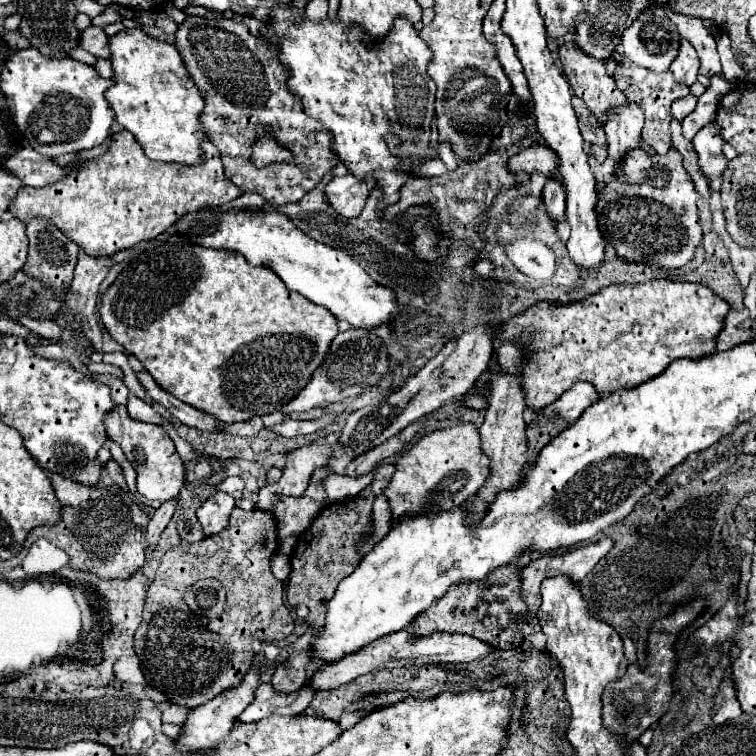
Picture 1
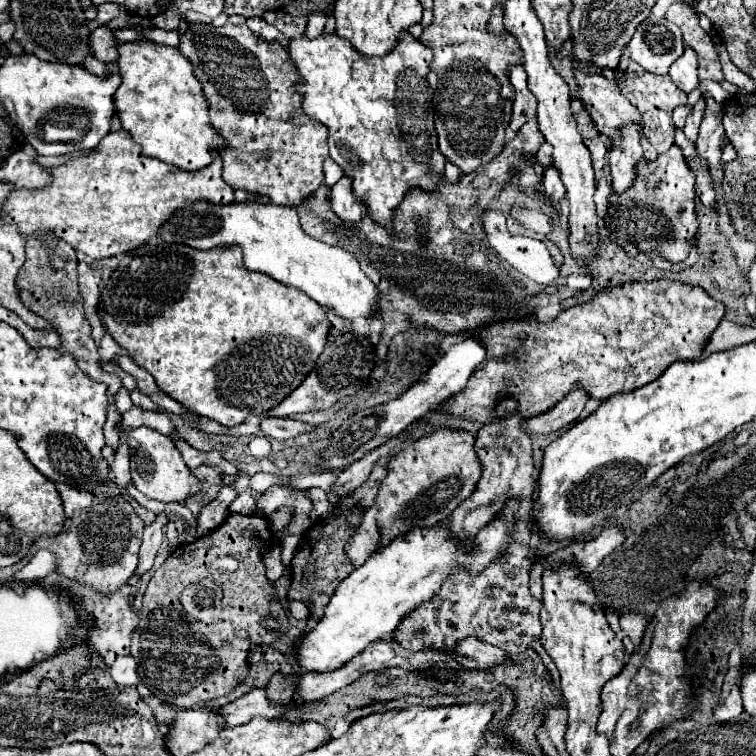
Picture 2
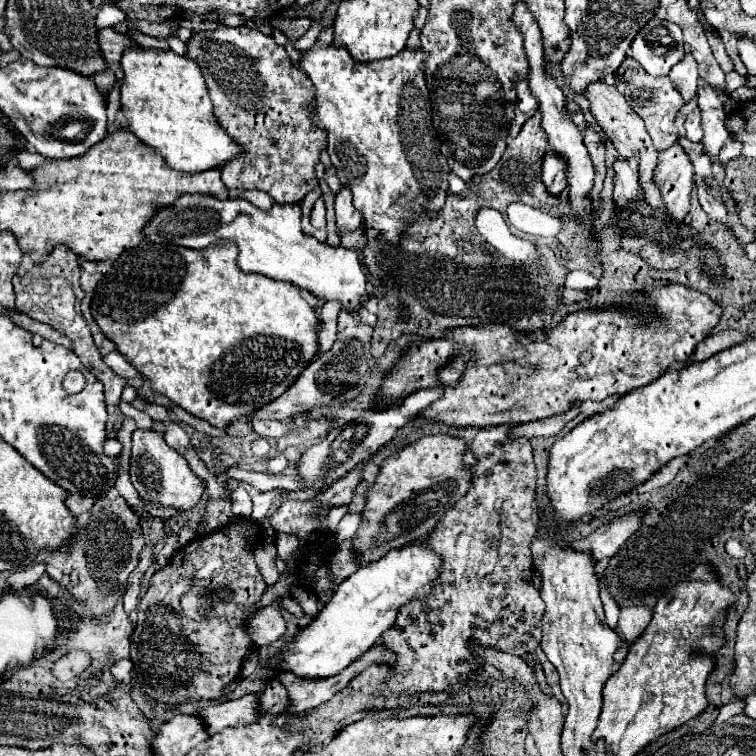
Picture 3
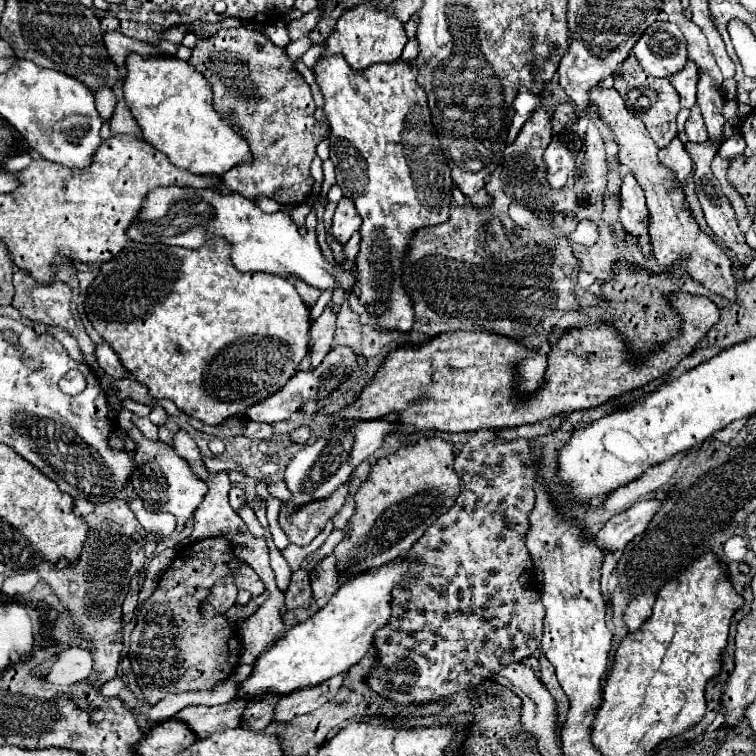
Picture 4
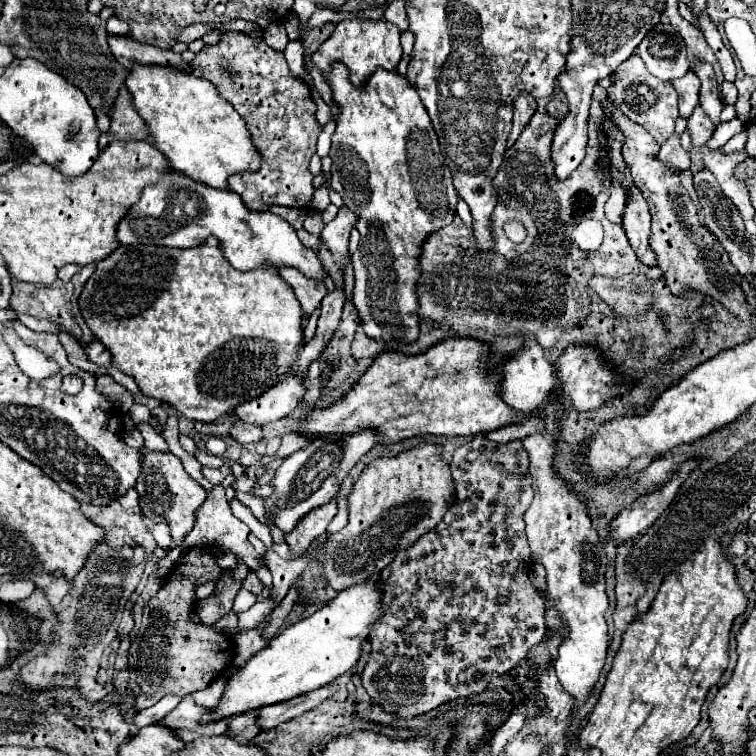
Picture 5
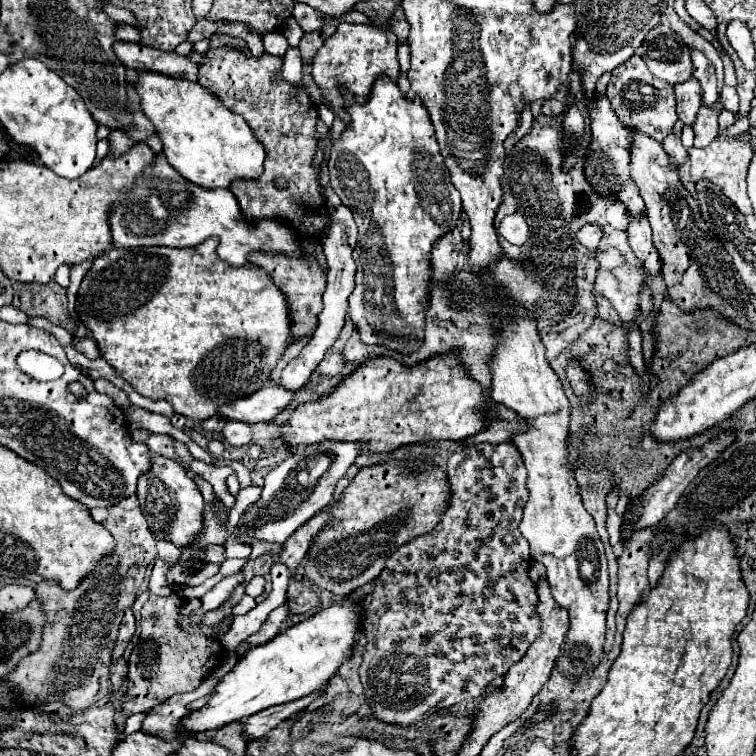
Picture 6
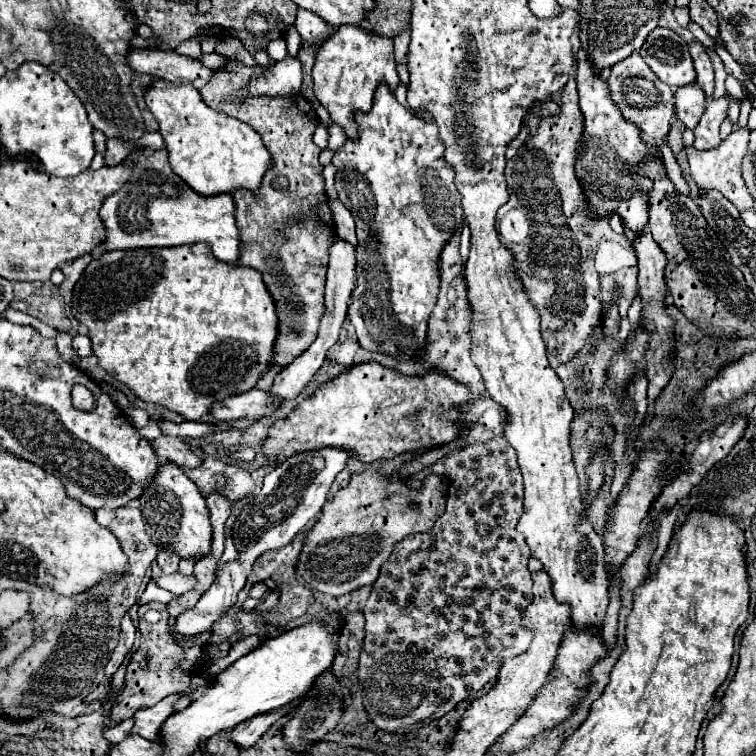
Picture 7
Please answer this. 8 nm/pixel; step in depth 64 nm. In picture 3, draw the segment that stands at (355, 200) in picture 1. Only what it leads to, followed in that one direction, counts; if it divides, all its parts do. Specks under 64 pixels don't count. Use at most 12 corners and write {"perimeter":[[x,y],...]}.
{"perimeter":[[342,186],[334,198],[336,226],[356,230],[364,218],[352,204],[352,192]]}

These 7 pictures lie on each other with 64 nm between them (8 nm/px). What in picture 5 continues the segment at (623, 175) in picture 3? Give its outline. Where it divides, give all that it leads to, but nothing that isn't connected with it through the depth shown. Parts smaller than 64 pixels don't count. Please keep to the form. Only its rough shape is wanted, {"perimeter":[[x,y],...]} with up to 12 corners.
{"perimeter":[[640,188],[626,196],[622,226],[636,256],[656,264],[648,244],[650,212]]}

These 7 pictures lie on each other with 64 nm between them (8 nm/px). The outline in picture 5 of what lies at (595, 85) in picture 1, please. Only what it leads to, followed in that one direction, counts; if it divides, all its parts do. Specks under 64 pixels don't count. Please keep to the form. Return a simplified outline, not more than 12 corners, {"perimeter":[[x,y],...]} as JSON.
{"perimeter":[[600,100],[650,214],[674,294],[750,318],[742,278],[644,126]]}

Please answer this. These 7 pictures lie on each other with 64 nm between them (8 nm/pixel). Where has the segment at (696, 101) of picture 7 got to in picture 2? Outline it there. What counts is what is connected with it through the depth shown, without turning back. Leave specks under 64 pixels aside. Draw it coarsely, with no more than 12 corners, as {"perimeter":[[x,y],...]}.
{"perimeter":[[690,46],[670,66],[684,92],[698,86],[698,56]]}

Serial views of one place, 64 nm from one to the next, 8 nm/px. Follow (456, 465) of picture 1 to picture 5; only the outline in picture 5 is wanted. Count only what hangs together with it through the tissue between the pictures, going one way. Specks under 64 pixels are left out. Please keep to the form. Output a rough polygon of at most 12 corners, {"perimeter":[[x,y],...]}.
{"perimeter":[[442,446],[364,468],[316,550],[338,592],[380,574],[454,498]]}

